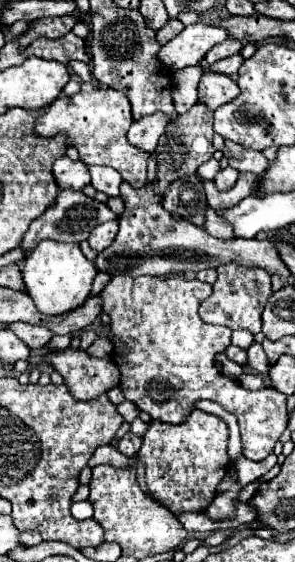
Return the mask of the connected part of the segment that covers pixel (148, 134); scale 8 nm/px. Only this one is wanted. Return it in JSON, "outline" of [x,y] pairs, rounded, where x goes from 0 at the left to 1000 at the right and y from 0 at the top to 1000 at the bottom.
{"outline":[[[529,199],[508,203],[495,210],[461,214],[441,231],[434,231],[434,246],[454,260],[495,267],[495,270],[522,270],[536,246],[549,242],[549,235],[563,231],[563,224],[576,221],[576,210],[556,199]]]}

